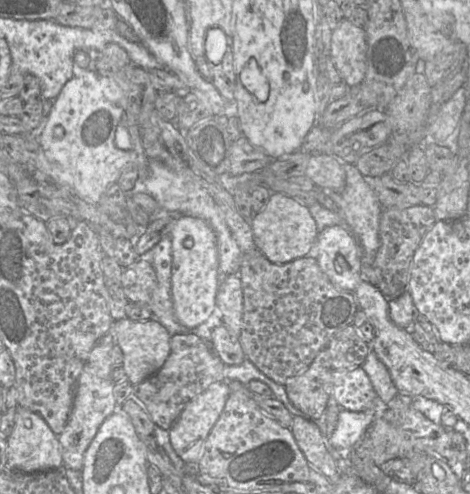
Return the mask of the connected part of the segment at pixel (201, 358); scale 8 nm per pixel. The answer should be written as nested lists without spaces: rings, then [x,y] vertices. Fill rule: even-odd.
[[[195,333],[171,336],[170,354],[162,367],[144,381],[133,385],[133,395],[153,423],[170,430],[185,405],[206,390],[212,383],[226,381],[225,364]]]

